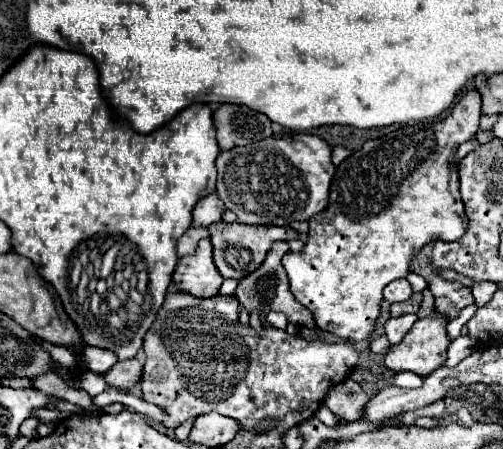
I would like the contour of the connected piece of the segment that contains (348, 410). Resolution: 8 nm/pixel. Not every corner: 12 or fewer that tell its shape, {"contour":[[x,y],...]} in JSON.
{"contour":[[346,379],[324,405],[340,419],[356,419],[368,395]]}

